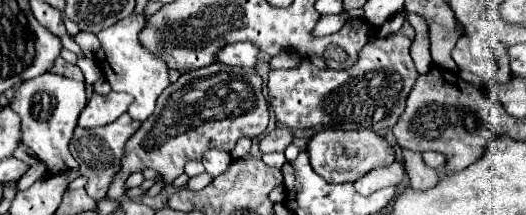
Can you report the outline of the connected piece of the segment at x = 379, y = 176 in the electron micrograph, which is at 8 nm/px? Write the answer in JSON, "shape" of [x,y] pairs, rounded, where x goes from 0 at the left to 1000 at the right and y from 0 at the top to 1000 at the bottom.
{"shape":[[[751,749],[740,777],[702,795],[694,823],[679,833],[671,851],[671,870],[675,870],[679,898],[700,912],[717,879],[728,879],[728,870],[740,870],[740,860],[759,860],[766,842],[766,823],[770,823],[770,767],[766,767],[766,749]]]}

